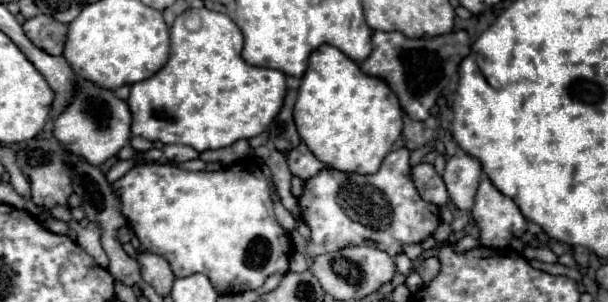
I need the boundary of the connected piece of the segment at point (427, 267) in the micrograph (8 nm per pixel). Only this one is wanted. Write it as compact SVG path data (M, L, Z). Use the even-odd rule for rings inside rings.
M426 258L426 260L418 266L418 272L420 272L424 284L430 284L430 280L440 272L440 260L438 260L438 258Z

